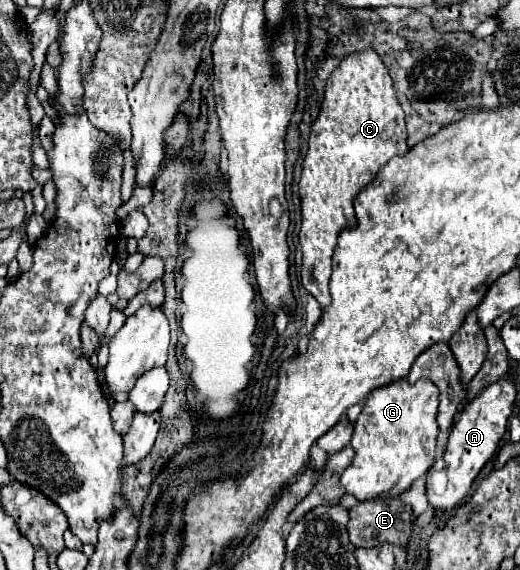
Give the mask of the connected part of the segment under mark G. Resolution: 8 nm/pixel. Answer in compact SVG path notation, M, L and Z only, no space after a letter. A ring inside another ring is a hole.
M398 380L376 388L366 398L354 424L350 446L356 454L340 478L346 492L358 500L370 500L380 494L398 496L406 492L414 480L424 476L436 456L436 438L440 432L436 426L438 404L438 388L434 388L430 380L418 380L416 384Z

